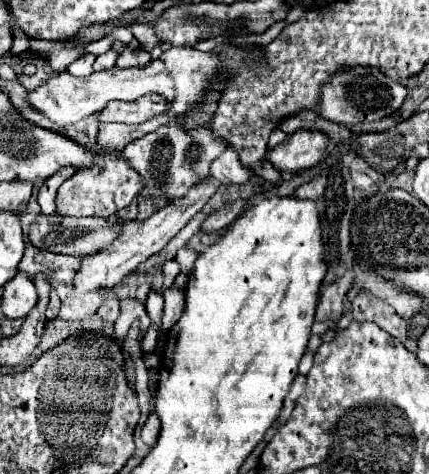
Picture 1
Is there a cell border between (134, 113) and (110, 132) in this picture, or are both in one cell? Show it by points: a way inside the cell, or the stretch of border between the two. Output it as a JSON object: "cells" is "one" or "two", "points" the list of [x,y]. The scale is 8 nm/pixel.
{"cells":"two","points":[[100,123],[123,123],[128,125],[139,125],[144,124],[148,121],[152,121],[152,119],[159,119],[162,116],[169,115]]}

